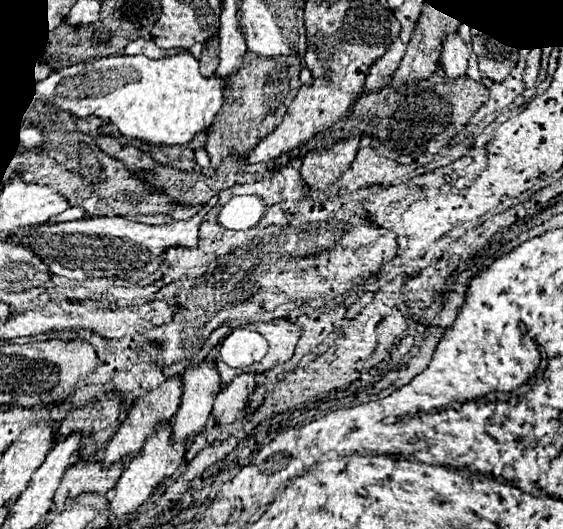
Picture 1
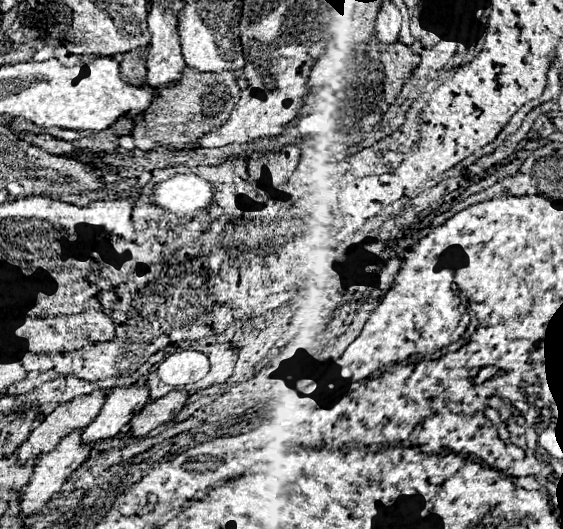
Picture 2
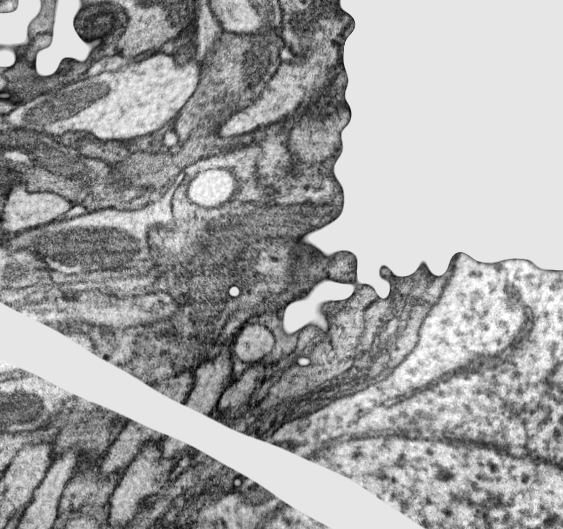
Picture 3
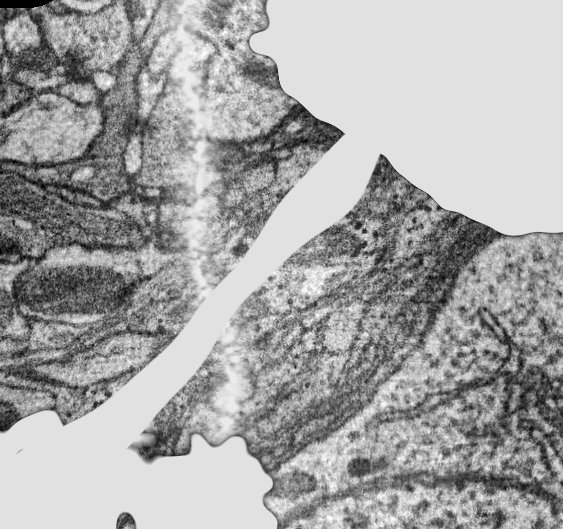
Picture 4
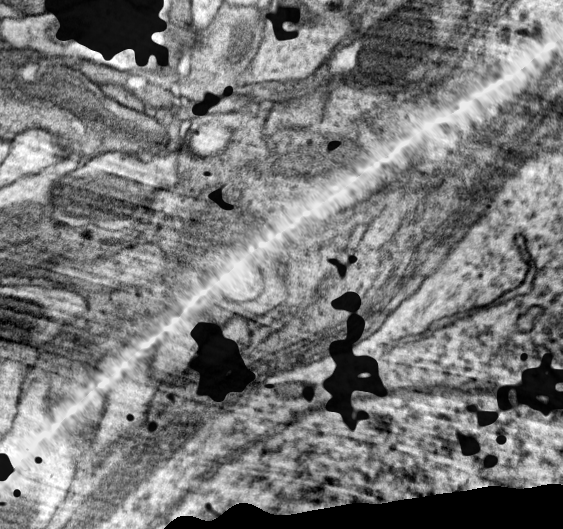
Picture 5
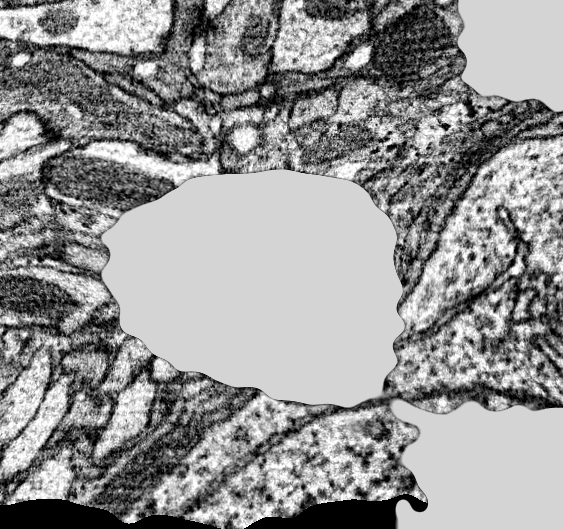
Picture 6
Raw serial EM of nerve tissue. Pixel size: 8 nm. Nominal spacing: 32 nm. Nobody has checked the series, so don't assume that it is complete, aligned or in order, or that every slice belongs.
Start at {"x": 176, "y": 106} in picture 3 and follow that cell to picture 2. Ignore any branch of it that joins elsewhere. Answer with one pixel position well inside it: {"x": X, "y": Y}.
{"x": 86, "y": 98}

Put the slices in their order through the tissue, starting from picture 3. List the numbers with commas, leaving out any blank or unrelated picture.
3, 1, 2, 5, 6, 4

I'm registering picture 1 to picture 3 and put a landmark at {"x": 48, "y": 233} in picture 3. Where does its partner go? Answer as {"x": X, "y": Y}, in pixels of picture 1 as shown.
{"x": 43, "y": 234}

